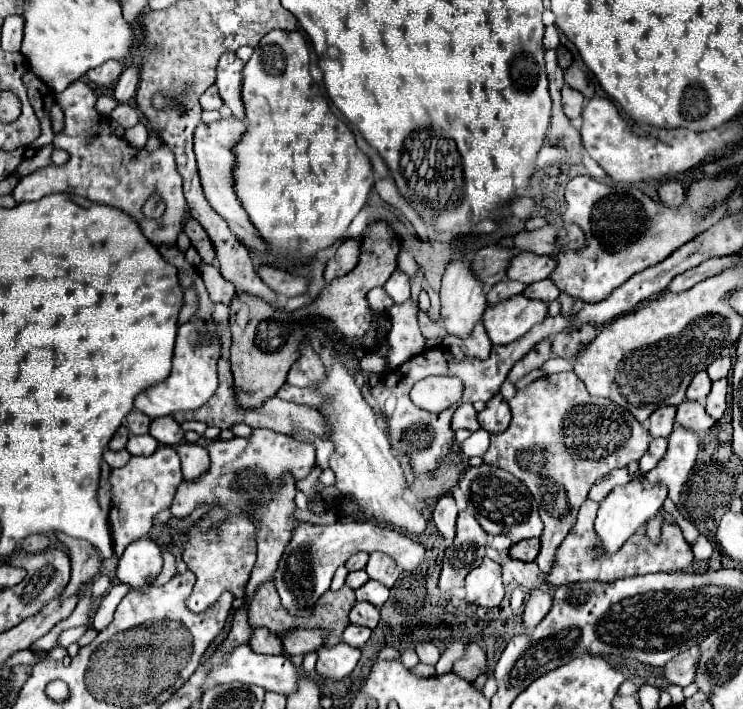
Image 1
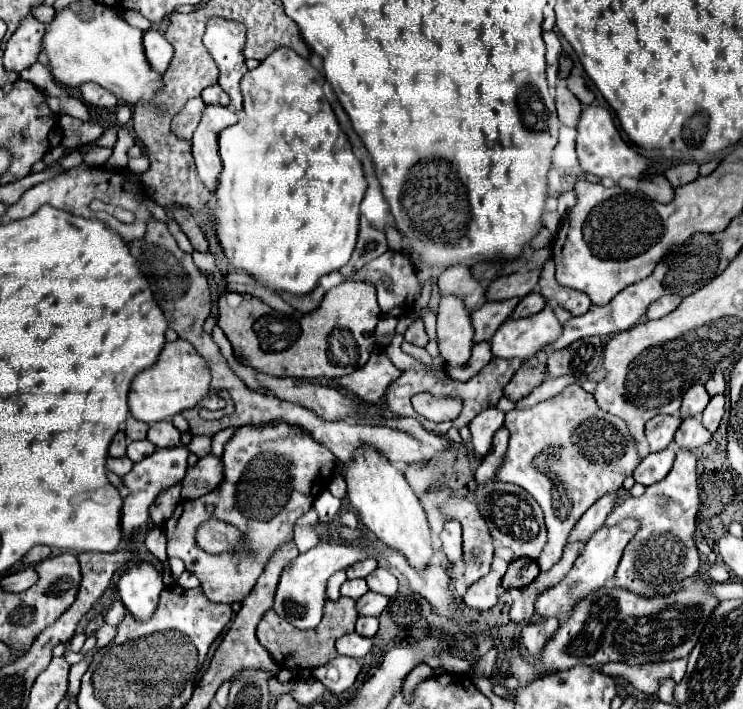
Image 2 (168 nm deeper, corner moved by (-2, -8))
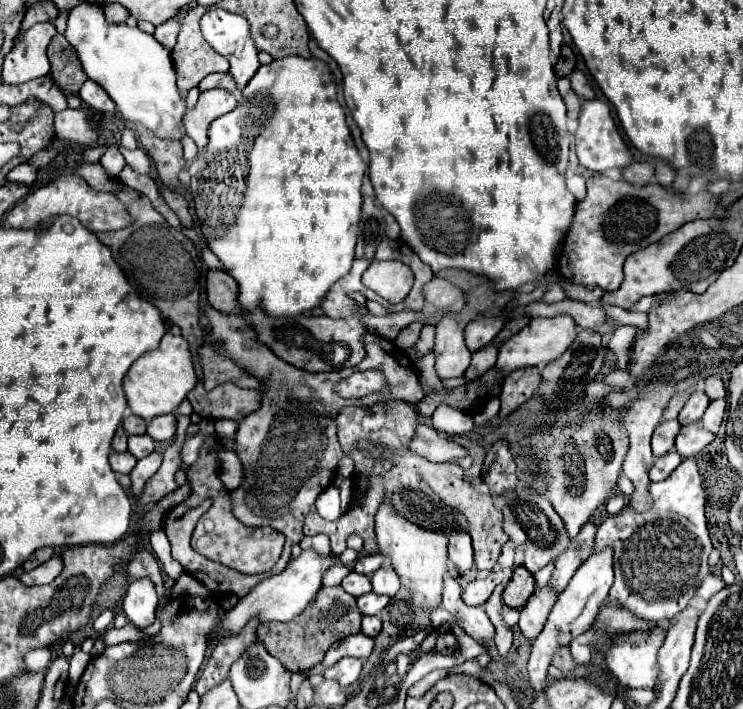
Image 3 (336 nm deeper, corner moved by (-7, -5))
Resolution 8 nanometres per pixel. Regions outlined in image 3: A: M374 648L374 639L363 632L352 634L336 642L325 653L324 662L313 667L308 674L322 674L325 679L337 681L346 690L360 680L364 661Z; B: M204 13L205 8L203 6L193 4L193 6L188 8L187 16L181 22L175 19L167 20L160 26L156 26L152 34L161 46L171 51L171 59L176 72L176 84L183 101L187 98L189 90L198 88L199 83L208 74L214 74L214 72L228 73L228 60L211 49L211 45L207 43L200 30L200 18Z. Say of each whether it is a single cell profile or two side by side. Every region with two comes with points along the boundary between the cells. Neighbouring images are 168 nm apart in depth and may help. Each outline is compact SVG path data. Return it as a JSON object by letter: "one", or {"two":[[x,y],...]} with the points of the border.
{"A":{"two":[[363,661],[348,655],[340,657],[322,673]]},"B":{"two":[[180,22],[176,42],[172,50]]}}

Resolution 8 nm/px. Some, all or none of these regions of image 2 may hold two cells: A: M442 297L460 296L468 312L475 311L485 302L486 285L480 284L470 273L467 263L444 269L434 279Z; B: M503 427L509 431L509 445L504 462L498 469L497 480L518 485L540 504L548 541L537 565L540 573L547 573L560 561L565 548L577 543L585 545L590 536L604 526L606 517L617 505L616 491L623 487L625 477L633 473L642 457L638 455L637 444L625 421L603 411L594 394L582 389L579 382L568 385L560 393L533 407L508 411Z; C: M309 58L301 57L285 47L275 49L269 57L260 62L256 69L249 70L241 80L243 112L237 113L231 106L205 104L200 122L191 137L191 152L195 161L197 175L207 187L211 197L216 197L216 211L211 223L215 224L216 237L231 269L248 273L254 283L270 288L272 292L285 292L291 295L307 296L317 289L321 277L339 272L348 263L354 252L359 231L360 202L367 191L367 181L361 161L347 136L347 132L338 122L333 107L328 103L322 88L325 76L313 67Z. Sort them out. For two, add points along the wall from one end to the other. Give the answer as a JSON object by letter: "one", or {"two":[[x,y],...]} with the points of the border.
{"A":"one","B":{"two":[[615,492],[613,491],[601,497],[579,517],[568,534],[565,547]]},"C":{"two":[[241,115],[235,123],[225,126],[216,135],[221,168],[211,194]]}}

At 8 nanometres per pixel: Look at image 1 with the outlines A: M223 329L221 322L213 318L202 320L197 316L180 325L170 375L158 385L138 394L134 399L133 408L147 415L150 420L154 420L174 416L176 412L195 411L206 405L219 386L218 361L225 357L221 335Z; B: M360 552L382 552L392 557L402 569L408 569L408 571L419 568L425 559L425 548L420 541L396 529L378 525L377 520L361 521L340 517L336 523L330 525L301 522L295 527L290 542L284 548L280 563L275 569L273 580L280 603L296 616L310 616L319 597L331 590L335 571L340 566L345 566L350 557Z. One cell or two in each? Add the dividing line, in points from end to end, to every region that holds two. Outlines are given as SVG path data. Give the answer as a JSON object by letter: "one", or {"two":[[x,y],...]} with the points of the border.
{"A":"one","B":"one"}

